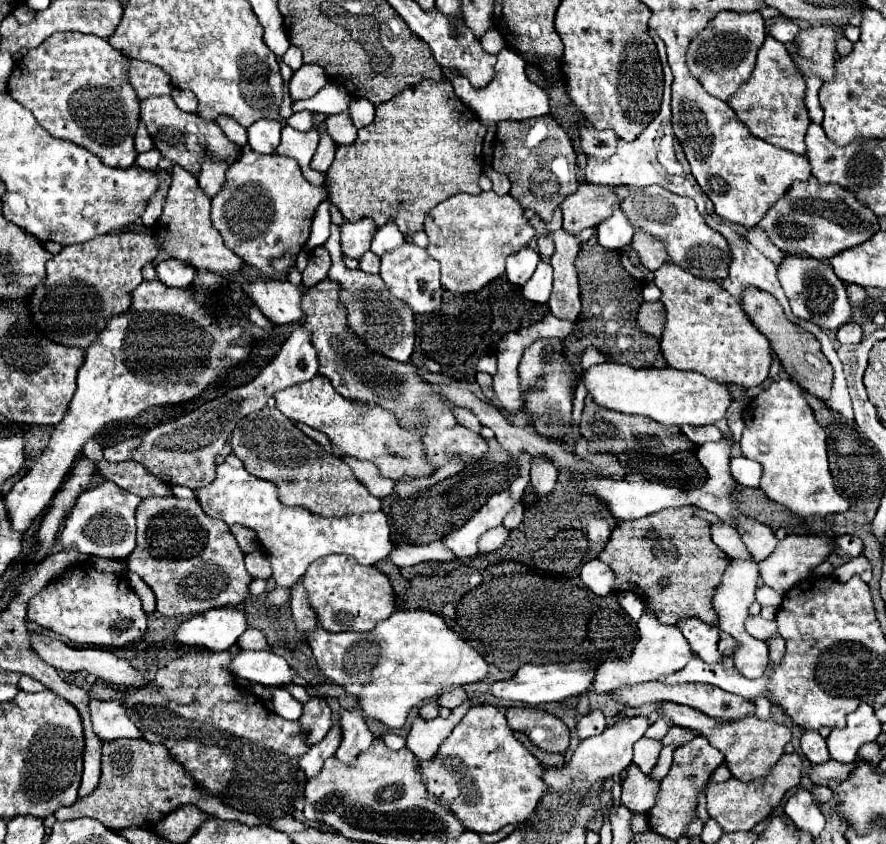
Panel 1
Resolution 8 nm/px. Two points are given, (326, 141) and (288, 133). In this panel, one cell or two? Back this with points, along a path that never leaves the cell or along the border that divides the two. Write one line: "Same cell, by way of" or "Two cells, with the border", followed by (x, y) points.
Two cells, with the border (315, 131), (319, 132), (320, 139), (319, 144), (317, 145), (317, 150), (315, 151), (315, 154), (313, 155), (310, 164), (315, 171), (323, 173)

